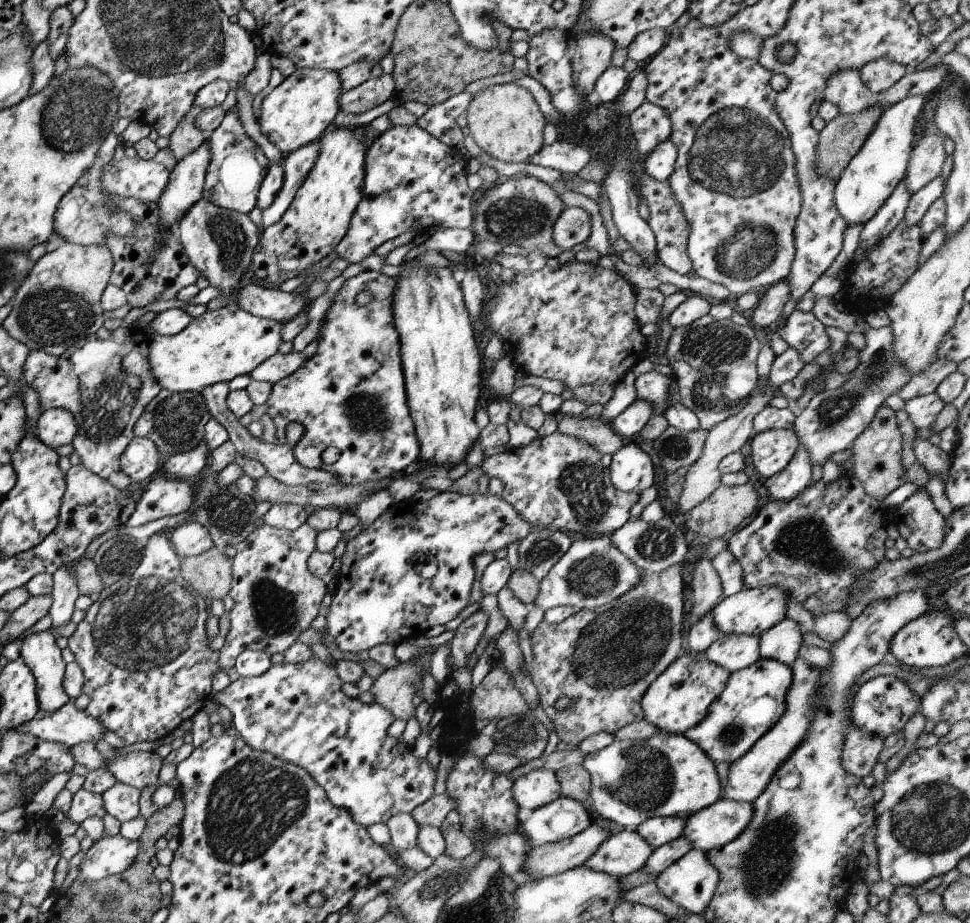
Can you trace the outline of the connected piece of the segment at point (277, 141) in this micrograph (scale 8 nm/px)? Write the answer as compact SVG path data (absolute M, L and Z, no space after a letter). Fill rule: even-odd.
M296 68L261 101L259 120L256 120L260 132L283 154L319 140L331 128L341 90L340 78L335 71Z

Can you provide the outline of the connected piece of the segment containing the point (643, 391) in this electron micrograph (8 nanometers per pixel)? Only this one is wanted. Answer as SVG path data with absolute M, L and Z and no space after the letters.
M653 370L635 377L634 387L637 399L643 399L654 404L654 413L661 413L666 409L667 386L671 379Z

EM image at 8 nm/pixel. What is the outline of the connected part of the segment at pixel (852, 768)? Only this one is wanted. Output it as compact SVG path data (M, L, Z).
M853 725L842 744L841 768L854 777L869 775L882 748L882 742L883 739L863 733Z

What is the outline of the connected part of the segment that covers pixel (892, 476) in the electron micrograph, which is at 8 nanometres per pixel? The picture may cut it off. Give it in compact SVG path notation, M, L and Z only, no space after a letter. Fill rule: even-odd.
M886 405L877 409L868 427L853 440L850 451L853 460L851 474L875 500L881 502L892 490L907 482L905 469L901 465L901 433L897 429L895 413Z

